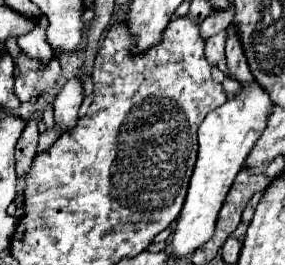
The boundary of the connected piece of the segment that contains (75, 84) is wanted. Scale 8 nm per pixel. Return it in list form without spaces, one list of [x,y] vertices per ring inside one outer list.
[[[71,79],[65,83],[65,87],[59,91],[59,95],[53,101],[53,113],[55,113],[55,125],[61,127],[63,133],[73,131],[79,119],[79,105],[83,101],[83,85],[79,79]]]

